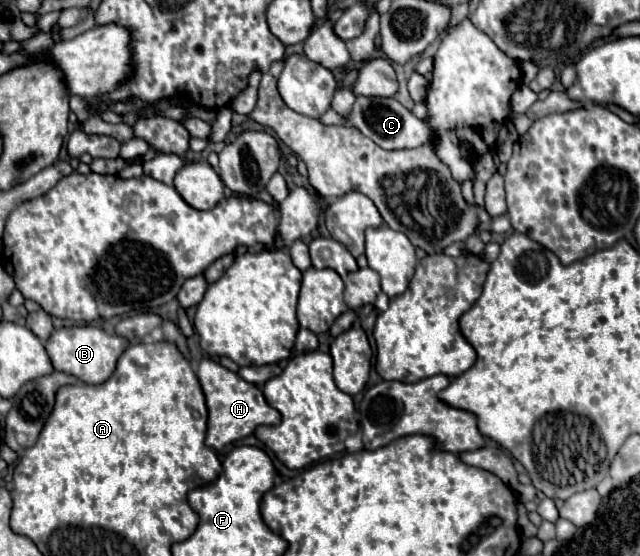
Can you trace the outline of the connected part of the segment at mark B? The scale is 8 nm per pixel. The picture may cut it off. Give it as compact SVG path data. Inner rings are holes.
M85 325L85 327L63 327L63 329L55 329L49 337L49 341L45 343L45 349L53 361L53 367L57 371L75 375L79 379L83 379L85 383L105 383L111 373L115 371L117 359L121 357L121 353L129 347L129 341L121 335L109 335L97 327Z

